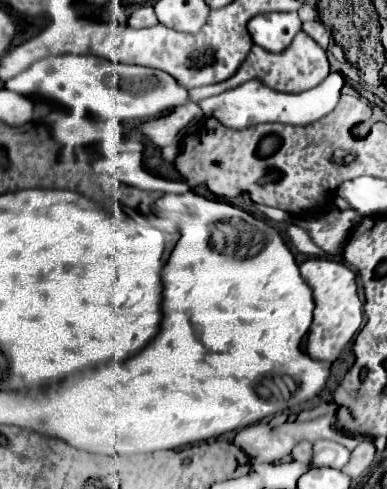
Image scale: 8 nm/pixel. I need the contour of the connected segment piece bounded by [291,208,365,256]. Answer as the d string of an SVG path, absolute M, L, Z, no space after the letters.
M335 208L335 216L327 216L325 220L301 220L301 218L291 218L293 224L305 228L311 236L311 240L323 248L331 256L343 254L345 242L349 240L357 218L365 218L361 212L355 210L339 210Z

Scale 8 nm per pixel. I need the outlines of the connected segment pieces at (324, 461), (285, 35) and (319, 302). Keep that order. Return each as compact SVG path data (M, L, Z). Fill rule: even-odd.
M317 440L312 447L311 464L307 466L307 470L311 466L315 468L337 468L341 470L347 462L349 462L349 456L351 452L339 444L339 442L331 442L331 440Z
M271 12L249 20L249 34L253 42L273 54L283 52L299 30L301 30L301 20L297 12L289 12L289 14Z
M307 258L301 266L301 276L313 290L315 298L315 314L313 324L309 328L307 352L315 360L337 360L343 346L355 336L363 322L363 306L357 294L357 278L355 272L343 262L327 260L327 258Z

